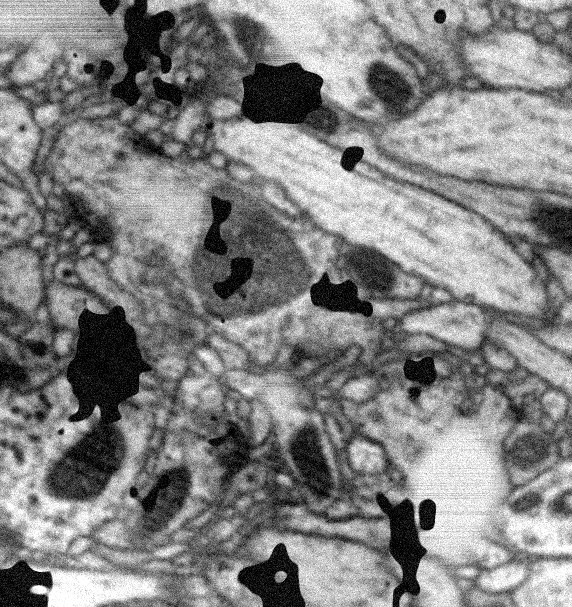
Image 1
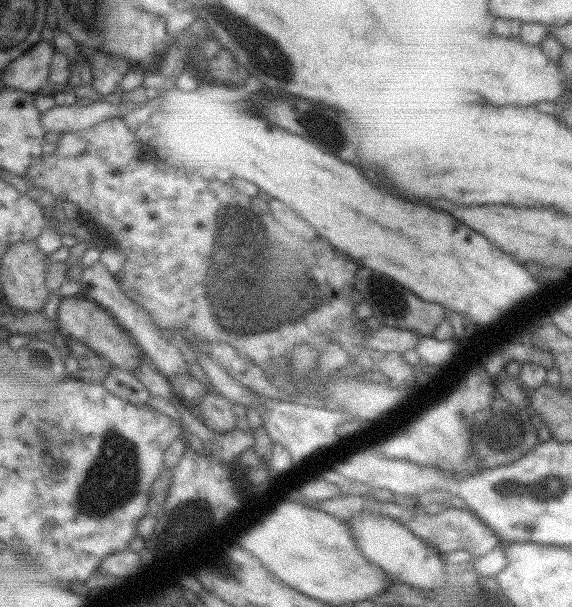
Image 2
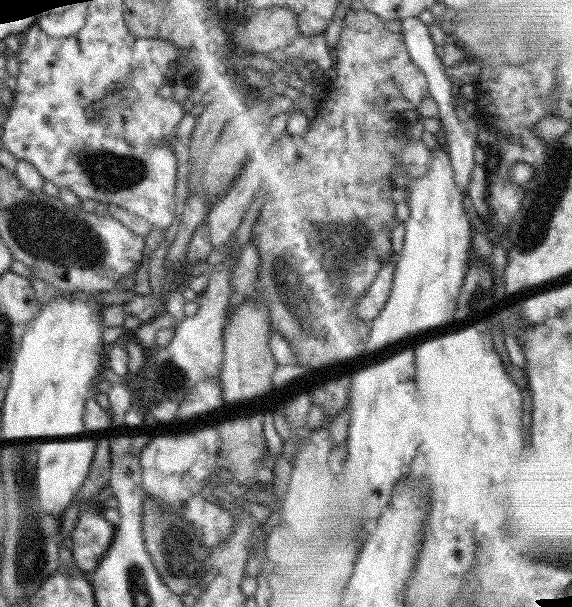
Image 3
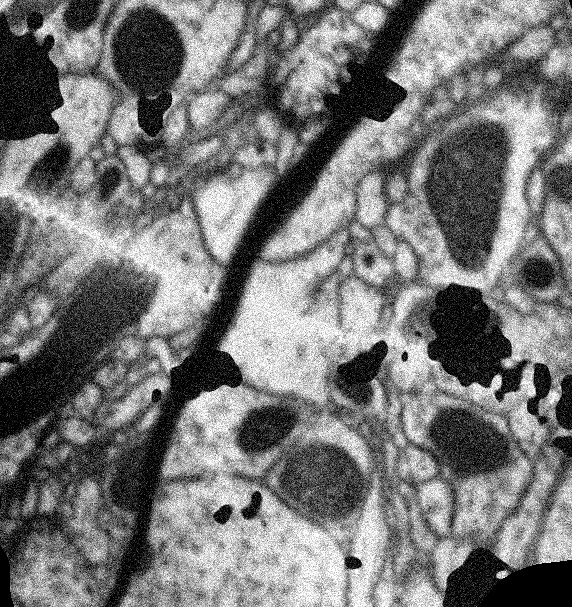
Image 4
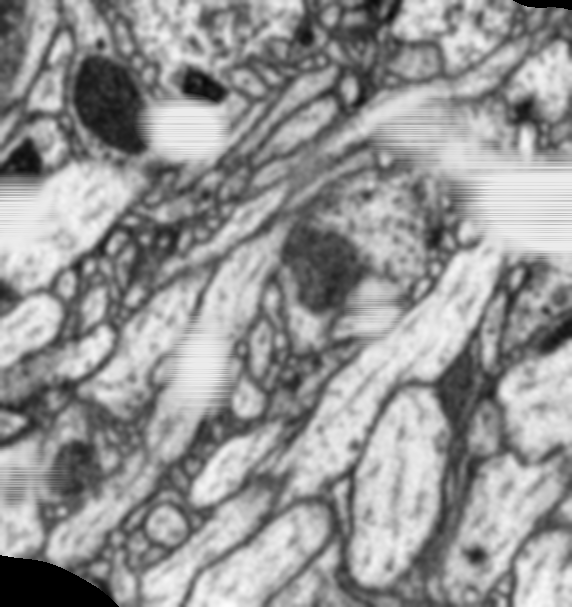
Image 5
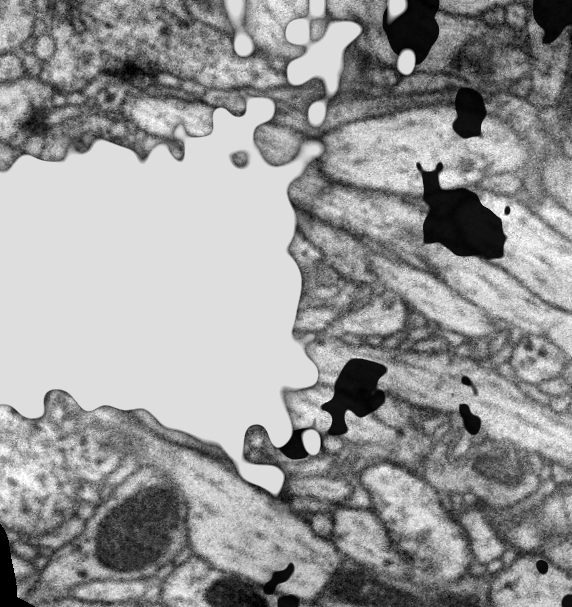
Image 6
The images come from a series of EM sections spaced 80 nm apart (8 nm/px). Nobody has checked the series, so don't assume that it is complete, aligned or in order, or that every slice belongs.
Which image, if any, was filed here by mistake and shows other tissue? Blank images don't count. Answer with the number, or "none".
4

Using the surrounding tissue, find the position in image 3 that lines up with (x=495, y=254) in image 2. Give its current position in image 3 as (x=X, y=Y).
(x=404, y=469)

